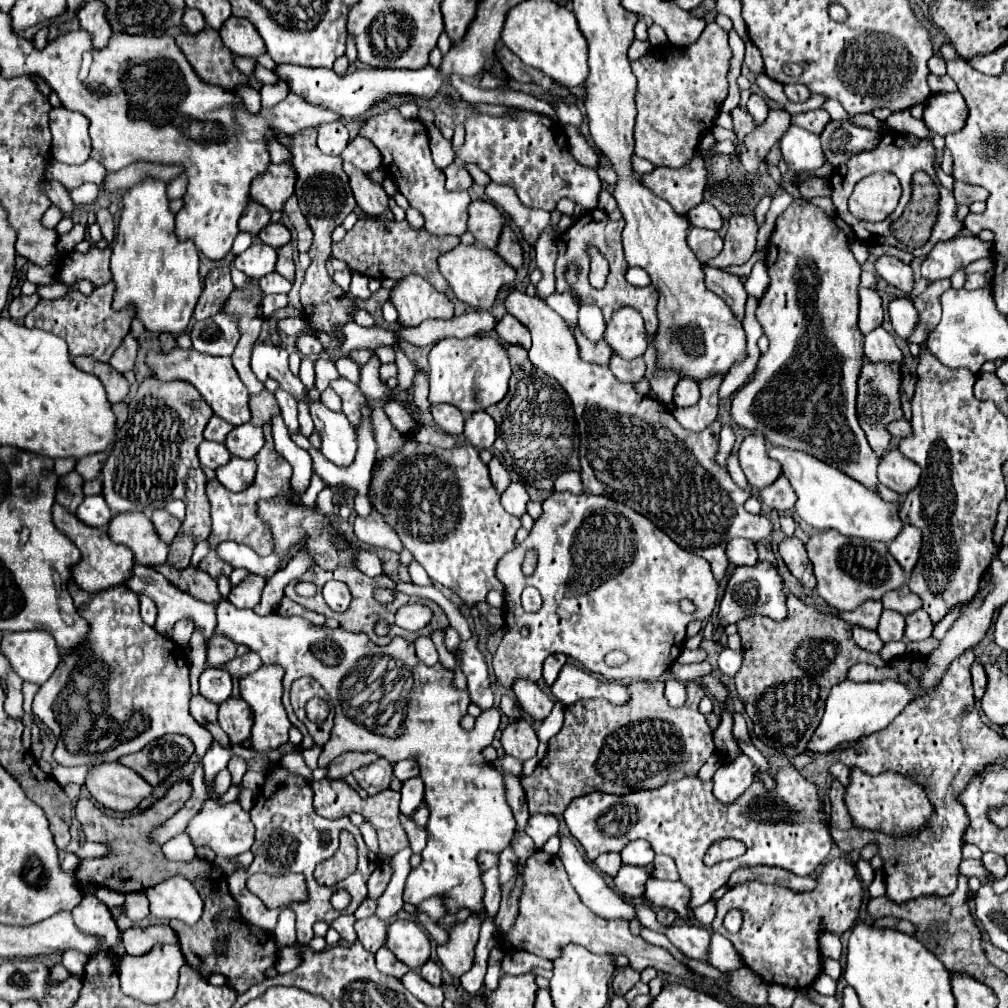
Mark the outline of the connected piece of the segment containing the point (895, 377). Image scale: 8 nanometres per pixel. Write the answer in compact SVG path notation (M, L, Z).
M866 362L860 370L860 378L858 378L858 420L862 430L868 436L868 442L872 446L872 450L882 458L884 452L888 450L890 444L890 432L888 432L888 424L894 420L902 420L902 408L900 408L900 368L896 368L896 364L872 364Z

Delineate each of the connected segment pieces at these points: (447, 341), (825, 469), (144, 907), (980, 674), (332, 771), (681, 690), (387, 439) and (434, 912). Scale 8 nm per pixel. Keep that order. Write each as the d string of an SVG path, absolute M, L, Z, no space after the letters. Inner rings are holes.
M476 334L470 338L442 338L434 344L428 354L430 360L430 404L454 404L464 414L472 414L478 410L486 410L492 404L498 404L508 392L510 378L510 362L504 346L484 334Z
M768 446L770 458L782 464L782 474L790 480L798 500L794 504L796 514L810 526L818 530L838 530L844 536L856 536L864 540L878 540L890 544L902 530L902 520L898 518L900 506L884 502L878 494L864 488L860 482L852 480L844 472L812 458L810 454L788 450L784 447ZM804 454L804 462L802 462Z
M128 894L126 896L126 902L124 902L124 906L126 906L126 916L130 918L130 920L134 920L134 922L138 922L138 920L142 920L144 916L148 916L148 898L144 896L144 894Z
M972 664L972 684L974 684L974 696L976 700L980 700L986 692L986 684L988 684L988 678L986 678L986 670L982 664Z
M346 752L342 756L338 756L334 762L328 764L328 776L326 778L346 778L348 774L352 774L354 770L372 764L374 760L378 760L376 754L360 754L360 752Z
M668 680L666 682L666 700L670 706L680 708L686 700L686 686L680 680Z
M372 412L372 422L374 422L374 434L376 434L376 444L378 444L378 460L380 456L392 456L400 450L400 444L404 444L404 434L400 434L388 416L384 412Z
M428 898L428 900L424 900L422 904L416 906L416 910L428 914L432 920L438 920L438 918L446 916L446 908L444 908L444 904L442 904L440 900L436 900L436 898Z

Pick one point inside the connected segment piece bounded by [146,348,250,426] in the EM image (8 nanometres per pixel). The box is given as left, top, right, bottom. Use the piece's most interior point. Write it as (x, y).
(215, 378)

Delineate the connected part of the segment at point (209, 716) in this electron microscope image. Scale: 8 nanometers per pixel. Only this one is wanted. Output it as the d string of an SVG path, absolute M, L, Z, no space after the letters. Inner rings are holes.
M200 694L194 696L190 700L190 714L192 718L198 722L198 724L206 724L206 722L216 722L216 712L218 712L218 706L214 702L208 702L204 700Z

